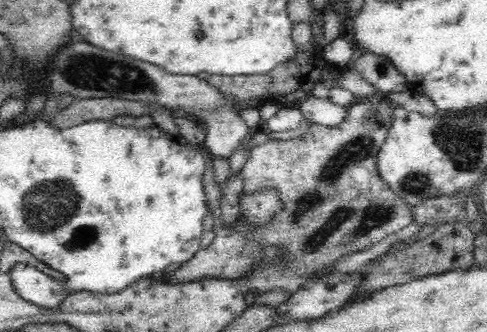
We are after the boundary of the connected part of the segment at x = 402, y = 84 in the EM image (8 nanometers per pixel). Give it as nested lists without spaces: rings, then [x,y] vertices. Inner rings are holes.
[[[368,50],[362,57],[350,65],[364,81],[377,87],[382,92],[401,92],[409,89],[408,79],[398,72],[388,57],[374,54]]]

